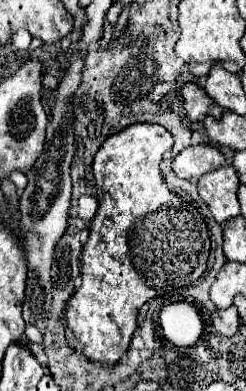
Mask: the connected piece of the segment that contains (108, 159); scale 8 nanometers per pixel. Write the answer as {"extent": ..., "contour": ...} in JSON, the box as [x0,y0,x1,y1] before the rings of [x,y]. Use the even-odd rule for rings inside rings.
{"extent":[66,124,210,364],"contour":[[[132,124],[122,132],[108,136],[94,156],[92,172],[96,178],[96,198],[100,206],[92,220],[90,238],[83,246],[82,286],[66,306],[66,324],[76,334],[82,354],[88,360],[116,364],[128,350],[140,306],[156,294],[174,294],[180,286],[188,286],[192,278],[200,278],[206,270],[210,254],[206,222],[192,202],[182,200],[164,186],[160,172],[162,156],[172,148],[172,144],[172,134],[158,124]]]}

